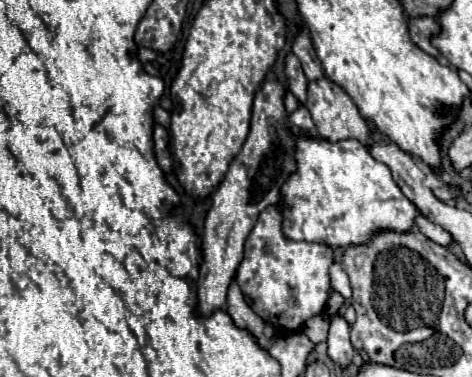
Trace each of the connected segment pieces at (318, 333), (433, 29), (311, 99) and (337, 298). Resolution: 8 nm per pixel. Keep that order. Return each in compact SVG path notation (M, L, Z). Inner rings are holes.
M322 314L312 317L304 324L304 333L315 344L326 341L328 330L329 319Z
M420 16L420 18L408 18L408 32L410 38L416 46L420 46L424 52L430 56L440 56L438 50L430 44L430 36L438 32L438 22L436 18L430 16Z
M326 76L320 80L312 80L308 82L308 100L306 100L306 108L312 114L312 120L316 124L316 130L322 138L328 138L332 142L340 140L340 138L356 138L360 142L364 142L364 146L372 144L368 142L368 124L366 120L360 116L356 104L352 102L352 98L332 80L328 80Z
M330 292L330 296L328 296L328 302L326 302L326 308L324 308L324 314L336 314L338 310L340 310L340 306L342 306L342 302L344 302L344 298L338 294L338 292Z

